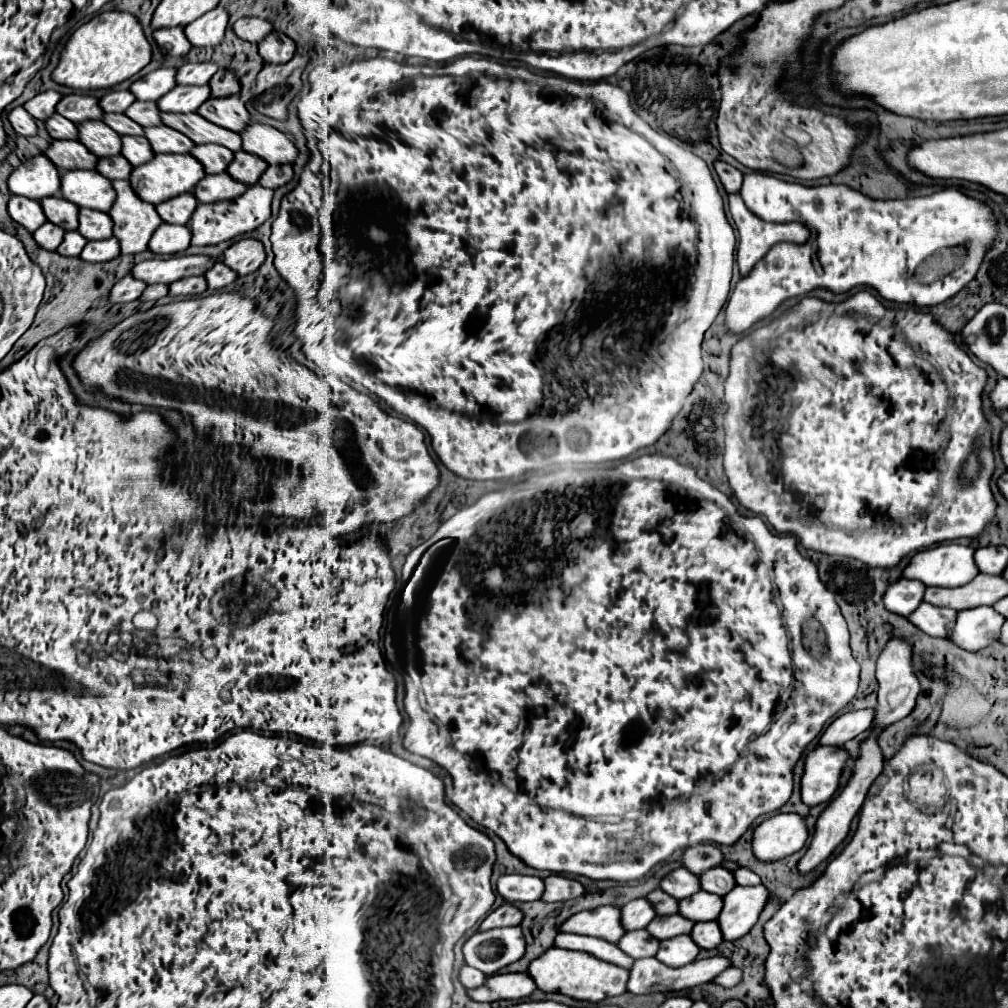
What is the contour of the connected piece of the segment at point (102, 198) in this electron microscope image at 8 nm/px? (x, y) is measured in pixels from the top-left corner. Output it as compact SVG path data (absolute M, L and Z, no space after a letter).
M64 171L60 177L60 191L66 201L72 201L80 209L96 209L108 213L116 191L112 183L98 171Z

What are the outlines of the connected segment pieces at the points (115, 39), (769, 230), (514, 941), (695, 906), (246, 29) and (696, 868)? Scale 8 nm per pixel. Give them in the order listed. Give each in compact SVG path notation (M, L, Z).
M106 11L78 27L60 53L60 61L52 71L52 81L58 85L94 91L94 89L110 89L132 75L136 75L142 67L150 63L152 49L144 37L144 31L134 15L122 11Z
M736 193L736 195L730 195L728 197L730 201L730 213L732 213L732 219L734 219L734 225L738 229L738 247L736 247L736 263L738 263L738 269L740 269L740 275L746 277L752 267L768 253L768 249L778 243L778 241L792 241L792 243L804 243L808 239L808 229L800 223L766 223L762 219L758 219L754 213L750 213L742 201L742 197Z
M502 927L490 931L476 931L470 939L466 939L462 953L466 965L480 969L482 973L494 975L506 965L518 961L524 955L524 937L522 929Z
M706 891L694 893L694 897L686 897L678 905L678 915L698 923L698 921L714 921L722 911L722 897Z
M244 17L244 19L238 19L234 25L232 25L232 31L242 39L242 41L250 41L250 43L260 43L270 31L272 31L272 25L264 19L258 19L258 17Z
M694 845L694 847L688 847L688 849L684 849L684 853L682 853L682 857L680 857L680 863L682 863L682 867L684 869L690 869L690 873L702 873L702 871L706 871L706 869L710 869L710 867L718 867L718 865L722 865L722 861L724 861L724 857L722 857L722 853L714 847L714 845Z

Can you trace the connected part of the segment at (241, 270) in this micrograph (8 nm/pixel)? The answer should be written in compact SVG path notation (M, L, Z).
M240 239L224 251L222 263L228 265L238 275L254 273L264 263L264 247L256 239Z

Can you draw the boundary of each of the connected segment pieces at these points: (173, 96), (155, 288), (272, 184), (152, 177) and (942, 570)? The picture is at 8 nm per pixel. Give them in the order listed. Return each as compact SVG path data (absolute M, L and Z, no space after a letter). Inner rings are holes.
M178 85L170 93L160 97L156 105L162 113L194 113L206 99L210 99L208 85L202 85L202 87Z
M148 285L148 289L142 293L140 301L156 301L160 297L168 295L168 287L166 285Z
M272 165L262 173L258 183L262 187L268 187L268 189L278 189L278 187L286 185L290 179L292 179L292 167L290 165Z
M156 155L152 161L134 167L130 175L130 185L142 197L142 201L150 205L158 205L166 199L172 199L176 195L182 195L186 191L192 191L194 185L204 177L202 165L192 155Z
M942 543L918 551L902 571L902 579L916 579L928 587L960 587L970 583L976 575L974 549L956 543Z

